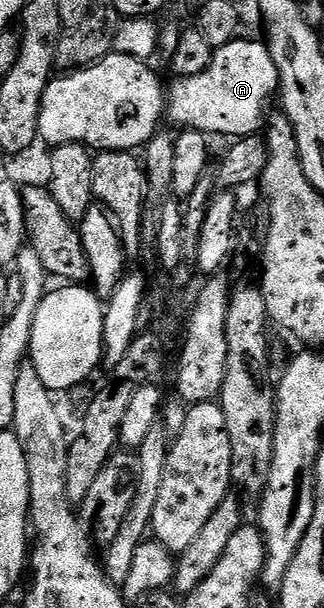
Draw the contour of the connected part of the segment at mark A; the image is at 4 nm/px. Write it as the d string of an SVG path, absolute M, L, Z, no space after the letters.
M246 37L234 39L224 47L216 47L215 56L211 58L211 64L204 71L176 78L176 83L168 89L167 95L163 92L162 81L147 66L142 59L112 53L90 67L80 67L70 73L63 73L63 76L60 74L52 78L41 101L38 138L42 142L44 139L51 149L66 143L82 143L84 147L99 153L134 152L147 144L155 136L155 132L160 130L162 123L159 122L163 119L163 110L166 107L173 122L184 123L182 126L192 131L202 131L211 137L254 135L264 126L265 116L268 114L267 102L273 97L276 98L279 89L277 65L273 63L266 42L259 40L258 43L257 40Z

